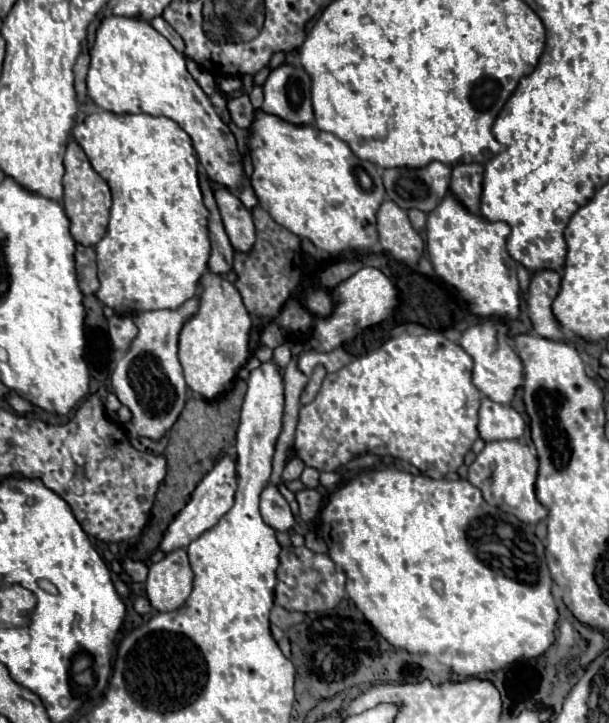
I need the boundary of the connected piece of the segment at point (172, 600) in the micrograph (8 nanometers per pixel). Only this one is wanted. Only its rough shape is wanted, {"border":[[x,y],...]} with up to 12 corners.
{"border":[[184,549],[150,567],[146,595],[160,613],[176,611],[192,591]]}

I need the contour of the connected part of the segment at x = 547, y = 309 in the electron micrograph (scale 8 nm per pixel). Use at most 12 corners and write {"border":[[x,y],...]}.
{"border":[[538,271],[526,299],[534,331],[552,341],[566,335],[552,313],[562,277]]}

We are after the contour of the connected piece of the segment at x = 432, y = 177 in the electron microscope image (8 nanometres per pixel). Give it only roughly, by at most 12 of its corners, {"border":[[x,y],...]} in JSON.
{"border":[[386,169],[388,199],[430,213],[446,197],[452,169]]}

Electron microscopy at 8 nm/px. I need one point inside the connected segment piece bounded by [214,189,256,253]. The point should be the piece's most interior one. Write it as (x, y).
(236, 218)

